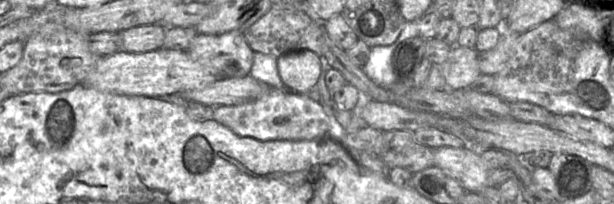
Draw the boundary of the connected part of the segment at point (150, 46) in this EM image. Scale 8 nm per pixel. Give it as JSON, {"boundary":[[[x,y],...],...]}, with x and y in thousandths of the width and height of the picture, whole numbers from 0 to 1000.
{"boundary":[[[262,118],[230,123],[192,157],[195,245],[236,260],[264,235],[270,132]]]}

